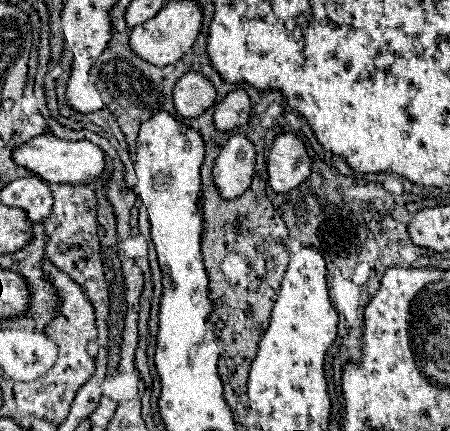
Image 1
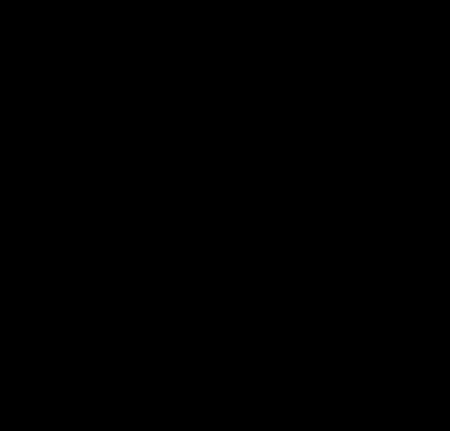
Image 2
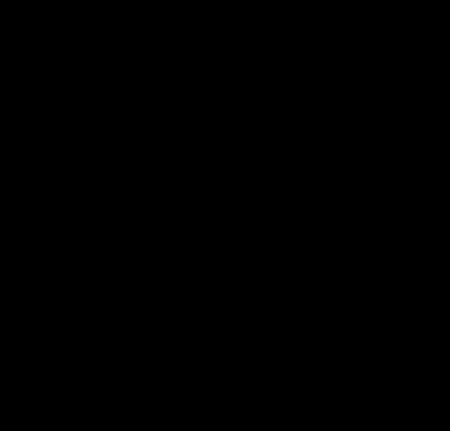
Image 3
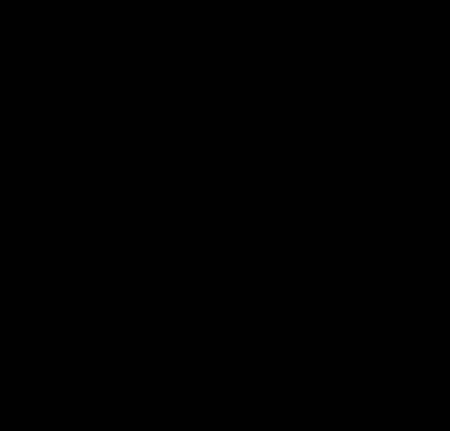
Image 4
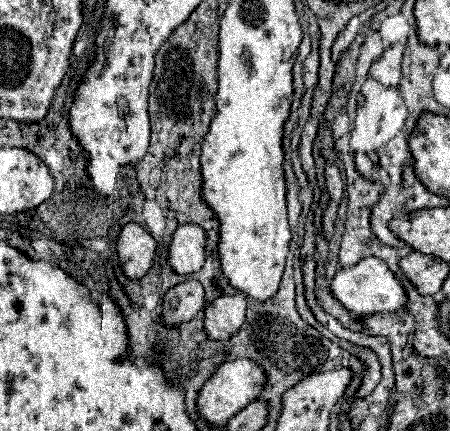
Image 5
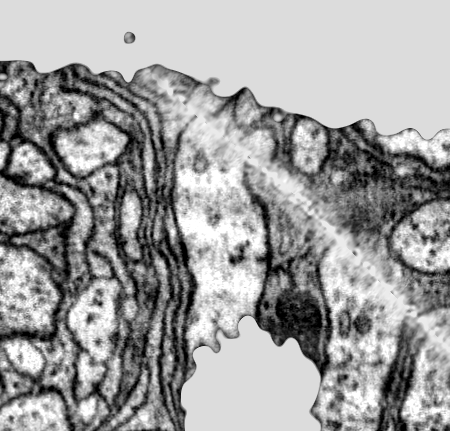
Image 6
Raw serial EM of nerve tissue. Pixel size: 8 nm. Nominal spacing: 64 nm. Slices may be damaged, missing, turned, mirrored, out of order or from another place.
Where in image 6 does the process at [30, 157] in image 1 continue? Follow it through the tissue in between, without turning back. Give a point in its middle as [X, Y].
[83, 150]

